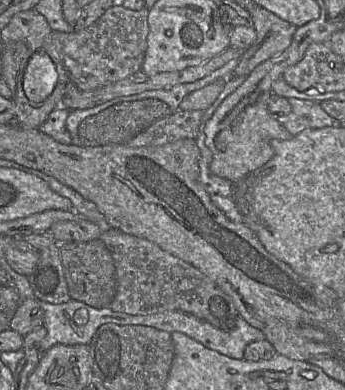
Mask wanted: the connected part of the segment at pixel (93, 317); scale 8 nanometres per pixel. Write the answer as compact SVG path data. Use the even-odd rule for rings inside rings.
M73 299L63 304L50 304L40 301L40 306L43 311L43 326L47 330L45 337L38 347L41 354L55 345L88 345L98 328L104 324L144 326L129 321L129 315L127 314L114 312L110 308L96 309Z

